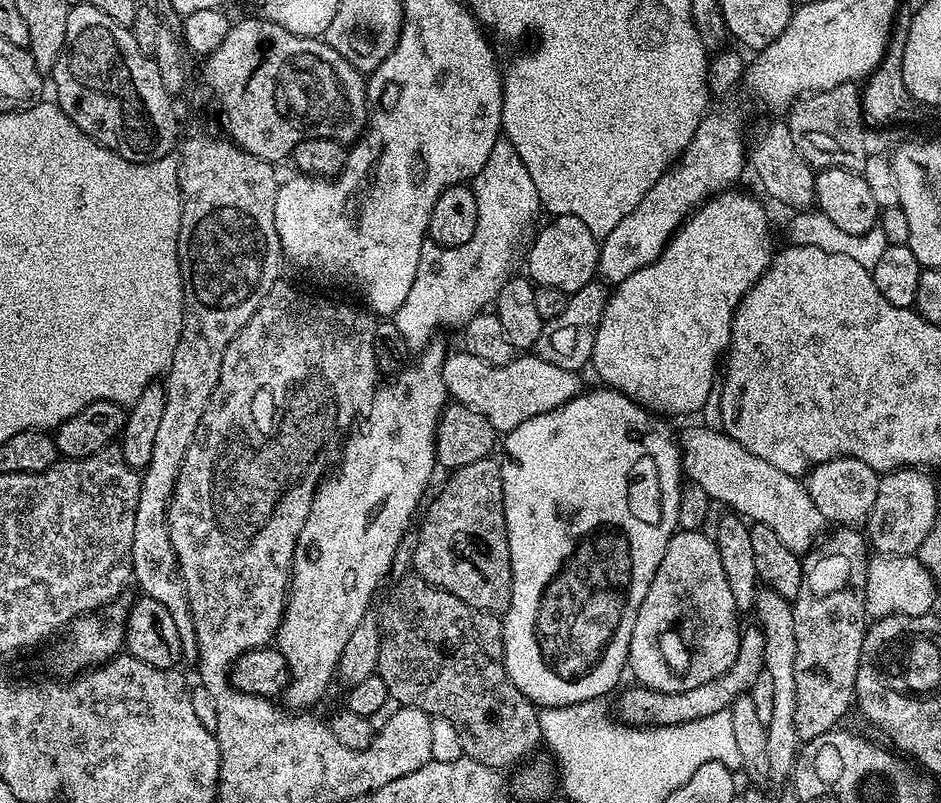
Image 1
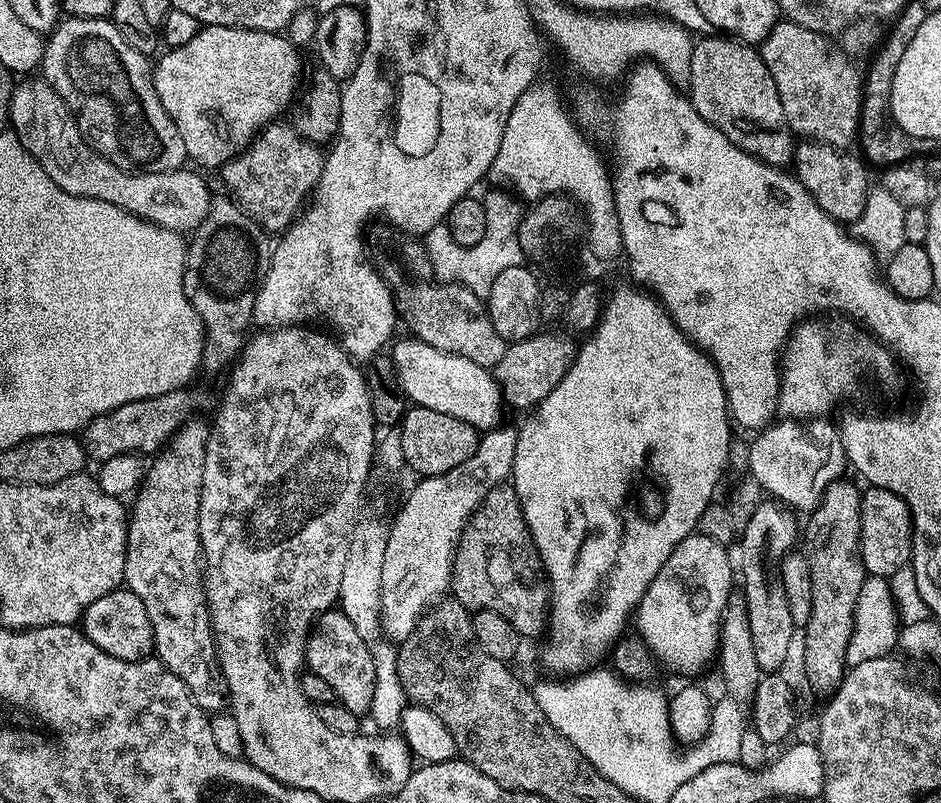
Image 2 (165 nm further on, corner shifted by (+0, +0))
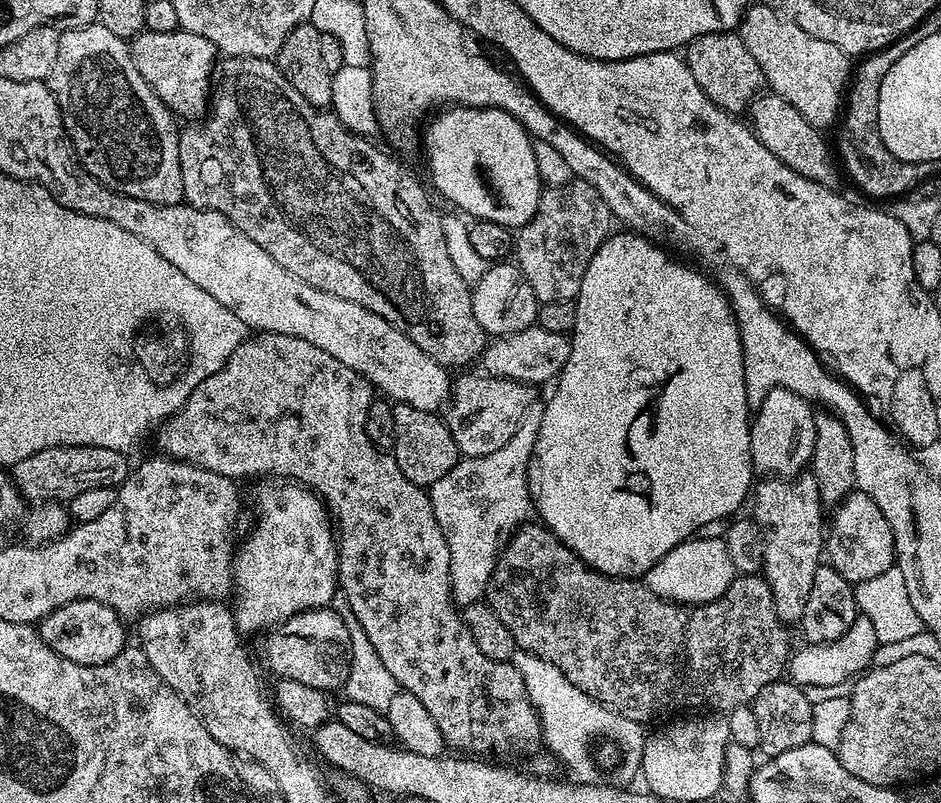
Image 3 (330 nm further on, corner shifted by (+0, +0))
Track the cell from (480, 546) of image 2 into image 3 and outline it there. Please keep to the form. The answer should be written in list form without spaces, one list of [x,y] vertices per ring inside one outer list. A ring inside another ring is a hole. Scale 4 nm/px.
[[[532,523],[521,524],[503,545],[488,583],[486,602],[492,607],[494,614],[498,614],[498,618],[502,618],[502,622],[506,622],[506,630],[510,630],[510,634],[514,634],[514,642],[519,651],[534,654],[538,658],[542,658],[542,662],[550,662],[550,666],[558,666],[558,670],[562,670],[562,674],[566,674],[566,678],[570,678],[570,682],[574,686],[578,686],[578,690],[582,690],[605,708],[612,709],[622,718],[630,718],[636,724],[648,726],[651,725],[651,720],[656,720],[659,716],[669,715],[668,717],[671,717],[673,714],[687,713],[684,712],[687,708],[731,710],[751,705],[758,690],[762,690],[762,686],[770,686],[785,675],[794,645],[792,645],[791,638],[788,637],[789,625],[780,620],[774,610],[774,594],[763,575],[737,575],[731,586],[724,591],[724,595],[719,596],[716,600],[711,600],[709,604],[675,604],[673,600],[663,600],[661,596],[654,594],[654,590],[648,587],[643,579],[603,576],[600,572],[594,571],[589,564],[582,562],[582,558],[578,558],[578,554],[570,551],[551,530],[544,527],[543,523]]]

